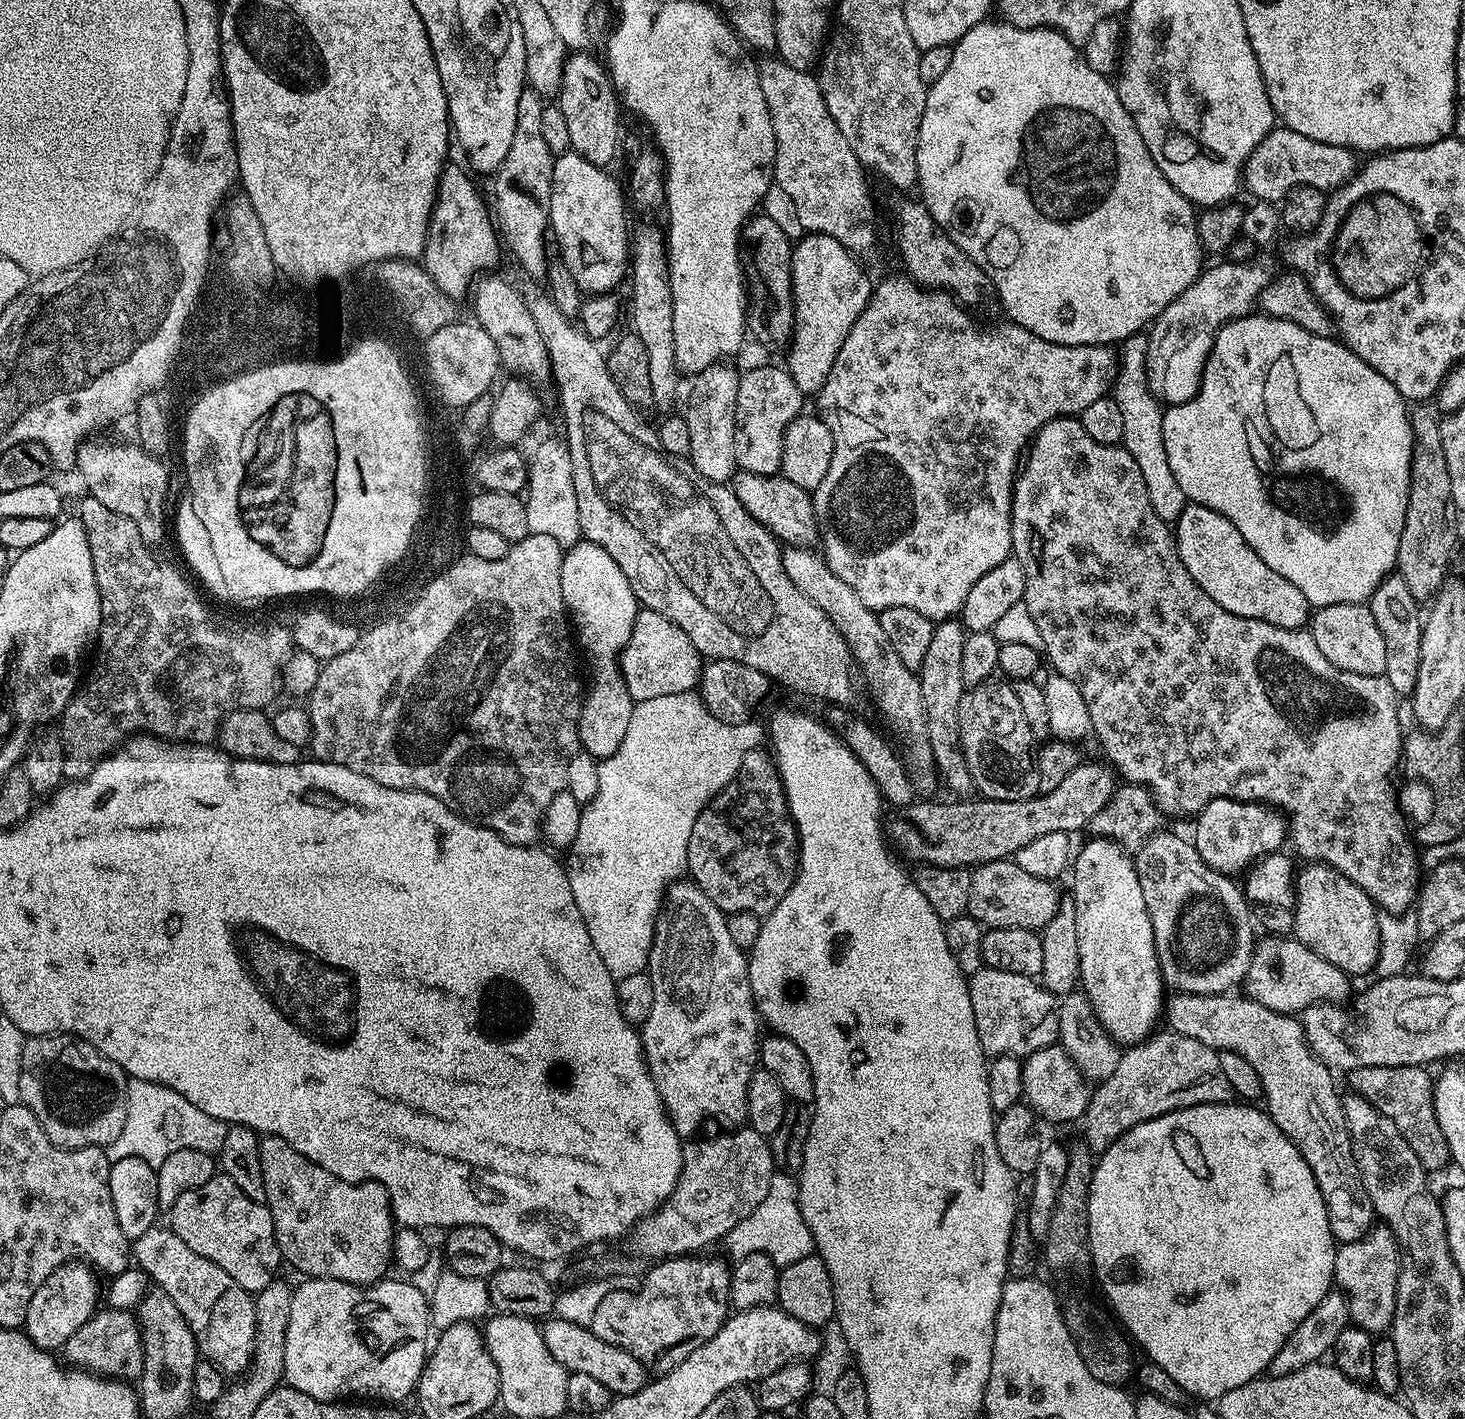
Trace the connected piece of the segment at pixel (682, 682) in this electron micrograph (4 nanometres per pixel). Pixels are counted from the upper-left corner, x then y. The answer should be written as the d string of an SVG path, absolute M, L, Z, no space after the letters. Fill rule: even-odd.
M643 607L636 613L630 642L620 652L618 663L632 700L640 703L663 695L693 691L699 685L704 658L684 630L657 611Z

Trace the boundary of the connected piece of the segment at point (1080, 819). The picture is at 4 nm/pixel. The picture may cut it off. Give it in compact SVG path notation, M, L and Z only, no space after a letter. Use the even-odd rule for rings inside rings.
M1082 762L1066 778L1062 778L1061 784L1049 792L1040 792L1025 800L990 800L987 798L964 798L961 804L920 804L913 802L908 805L908 828L900 832L900 848L909 861L920 860L925 865L933 868L967 868L971 869L977 864L985 864L991 860L1003 860L1015 857L1022 846L1034 842L1034 838L1042 838L1042 834L1054 834L1055 832L1067 832L1075 834L1076 831L1087 829L1088 822L1106 802L1115 794L1118 787L1118 776L1107 763L1088 764Z

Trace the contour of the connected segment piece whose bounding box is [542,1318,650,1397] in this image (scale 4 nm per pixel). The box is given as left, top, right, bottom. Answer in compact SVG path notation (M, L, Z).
M548 1318L543 1321L542 1331L546 1350L554 1354L554 1359L568 1372L587 1374L590 1378L602 1382L606 1390L610 1390L613 1397L629 1396L638 1390L642 1390L650 1379L650 1373L634 1354L598 1338L598 1334L592 1332L591 1327L574 1320Z

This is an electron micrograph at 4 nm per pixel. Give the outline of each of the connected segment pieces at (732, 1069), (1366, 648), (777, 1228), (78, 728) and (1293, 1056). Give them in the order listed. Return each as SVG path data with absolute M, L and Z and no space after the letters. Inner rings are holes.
M684 878L669 884L668 891L660 905L660 913L656 916L656 933L652 939L652 949L648 955L646 969L650 982L654 986L654 1003L650 1005L650 1014L644 1019L640 1040L644 1043L644 1061L648 1063L648 1073L652 1076L654 1086L662 1098L664 1109L668 1112L668 1119L672 1121L676 1127L676 1133L682 1138L691 1137L693 1135L691 1132L703 1120L725 1120L728 1126L740 1126L748 1118L746 1094L754 1065L758 1060L758 1035L756 1036L758 1013L750 990L748 958L745 949L734 946L734 941L730 938L730 930L726 930L727 921L726 913L718 906L714 906L714 902L710 902L710 898L706 898L706 894L699 886Z
M1367 603L1331 604L1325 608L1316 608L1310 616L1310 631L1314 642L1318 642L1318 650L1338 666L1338 670L1350 670L1350 674L1366 674L1367 676L1383 676L1386 670L1386 640L1382 638L1382 630L1378 630L1378 622L1374 622L1374 614Z
M774 1172L762 1202L742 1222L738 1222L733 1230L727 1232L722 1244L723 1247L726 1246L733 1261L741 1260L750 1254L764 1253L779 1268L810 1256L815 1251L815 1244L801 1216L799 1187L795 1177L791 1173Z
M85 495L83 499L78 518L82 522L82 526L86 530L86 538L90 542L90 558L94 562L94 578L98 582L102 622L100 623L98 643L94 648L96 661L92 664L92 673L89 676L87 673L86 679L77 687L76 693L72 695L72 699L68 701L58 720L58 725L60 724L58 735L64 747L64 770L73 781L83 780L85 776L91 774L96 763L106 756L111 756L125 740L137 734L158 736L162 740L185 744L211 745L219 737L220 723L232 712L241 712L247 708L264 710L269 707L267 704L279 694L280 688L282 692L282 673L294 651L294 647L289 644L288 637L284 632L274 631L269 635L255 635L251 626L244 626L241 632L227 632L226 629L219 628L212 621L207 606L200 601L199 594L188 585L187 578L174 565L159 560L152 553L153 549L142 538L142 534L138 534L138 526L134 526L134 522L130 522L128 516L114 514L114 510L102 506L102 502L98 502L98 498L93 496Z
M1173 991L1162 1016L1168 1019L1167 1027L1179 1036L1194 1038L1219 1053L1233 1052L1254 1066L1254 1074L1262 1082L1262 1100L1268 1115L1278 1130L1298 1146L1314 1174L1314 1182L1318 1182L1318 1190L1322 1190L1333 1240L1349 1244L1362 1238L1373 1227L1374 1213L1352 1161L1352 1143L1348 1140L1342 1096L1336 1093L1332 1081L1333 1069L1322 1063L1305 1042L1303 1025L1295 1015L1275 1012L1247 995L1236 995Z

